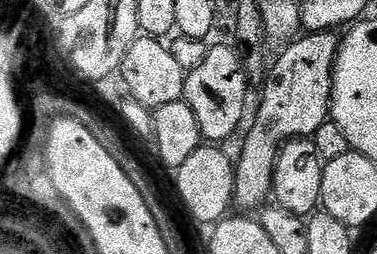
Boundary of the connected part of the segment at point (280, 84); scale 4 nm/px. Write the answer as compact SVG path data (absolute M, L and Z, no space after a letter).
M306 32L286 44L291 46L284 47L282 55L269 63L265 82L260 86L262 103L234 162L235 207L243 206L246 212L250 212L253 206L261 207L271 197L274 188L274 162L282 143L291 138L313 136L316 128L330 118L330 89L334 83L334 61L339 41L339 35L334 32Z

